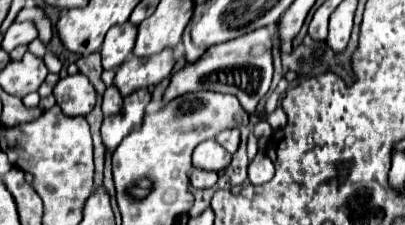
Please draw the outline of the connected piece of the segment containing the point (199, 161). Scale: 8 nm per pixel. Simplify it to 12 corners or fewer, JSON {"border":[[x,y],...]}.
{"border":[[216,140],[194,148],[192,166],[222,170],[230,154]]}

